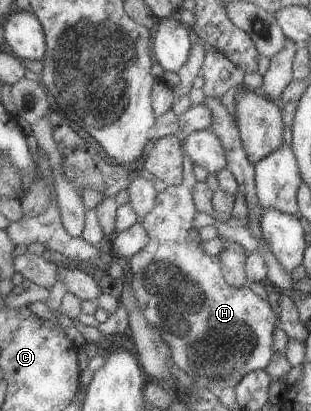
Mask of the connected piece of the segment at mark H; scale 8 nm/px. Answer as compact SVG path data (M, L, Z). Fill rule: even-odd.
M183 163L183 183L167 186L161 193L157 193L153 209L145 217L141 217L140 225L149 239L147 245L126 262L125 267L131 274L130 286L137 309L141 311L145 321L159 331L175 366L191 377L195 385L217 394L224 387L235 388L243 375L263 370L268 365L272 358L272 334L279 322L267 297L263 299L247 287L229 287L224 281L219 257L207 255L202 250L203 241L191 228L196 213L191 197L191 187L195 183L192 163Z

